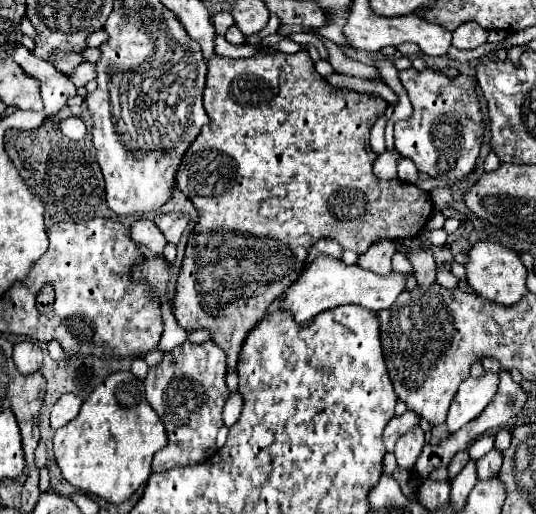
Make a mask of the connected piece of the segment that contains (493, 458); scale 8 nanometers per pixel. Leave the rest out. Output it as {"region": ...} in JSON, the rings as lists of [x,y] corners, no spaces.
{"region":[[[493,447],[487,455],[483,455],[479,461],[477,461],[477,475],[479,479],[489,479],[489,477],[495,477],[499,473],[499,467],[501,467],[501,451],[497,447]]]}

